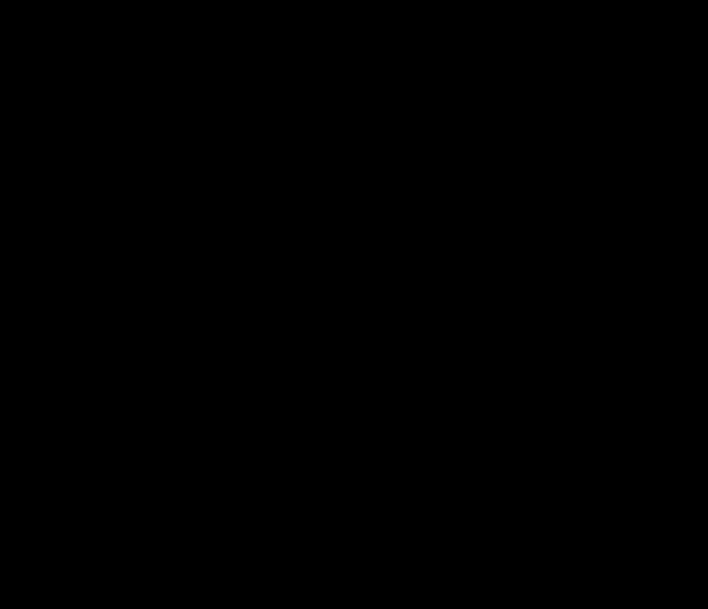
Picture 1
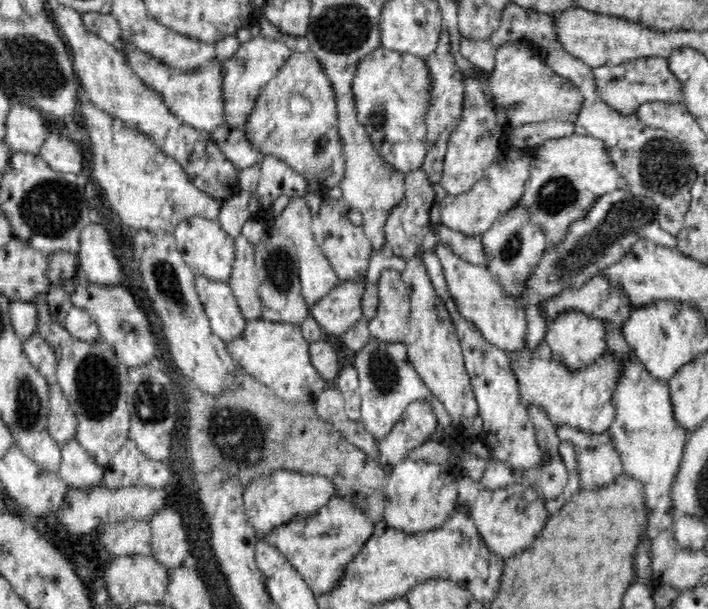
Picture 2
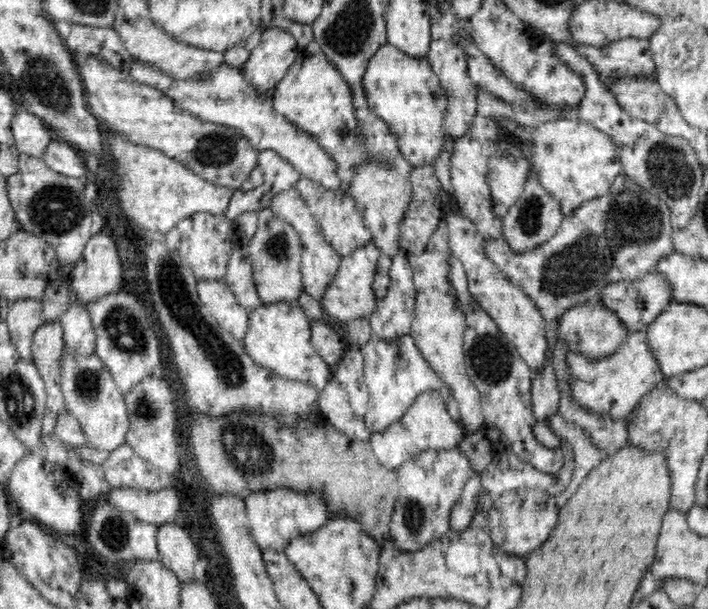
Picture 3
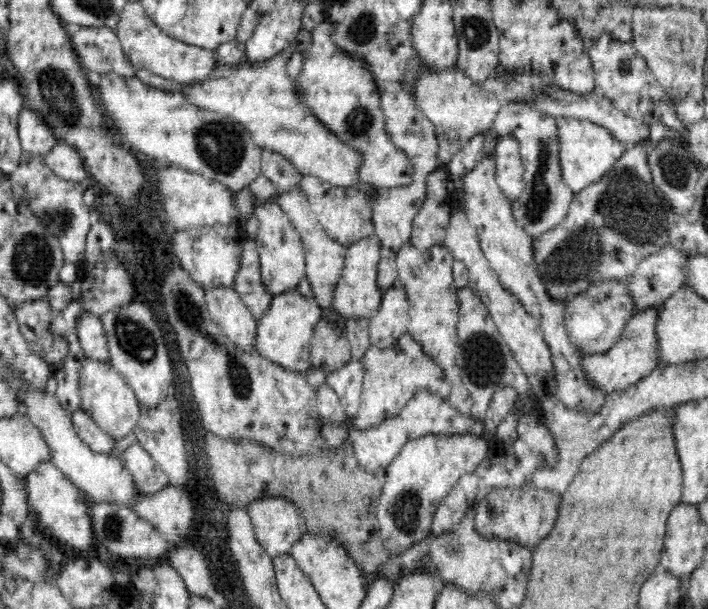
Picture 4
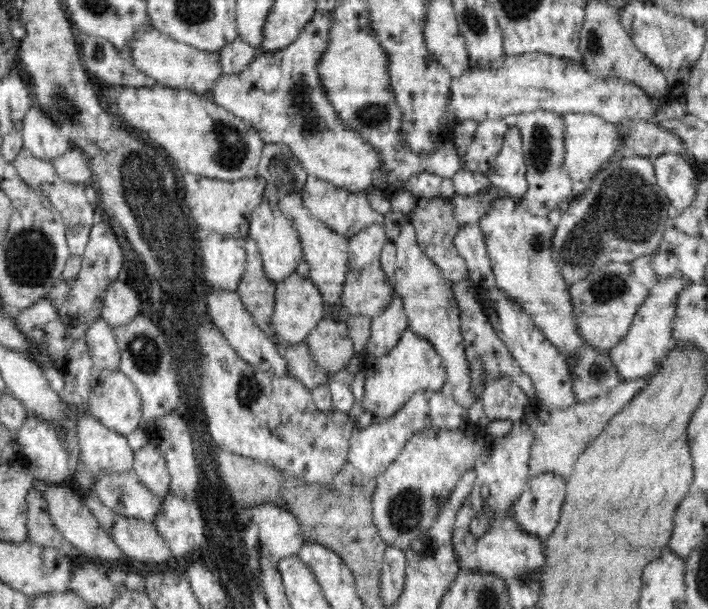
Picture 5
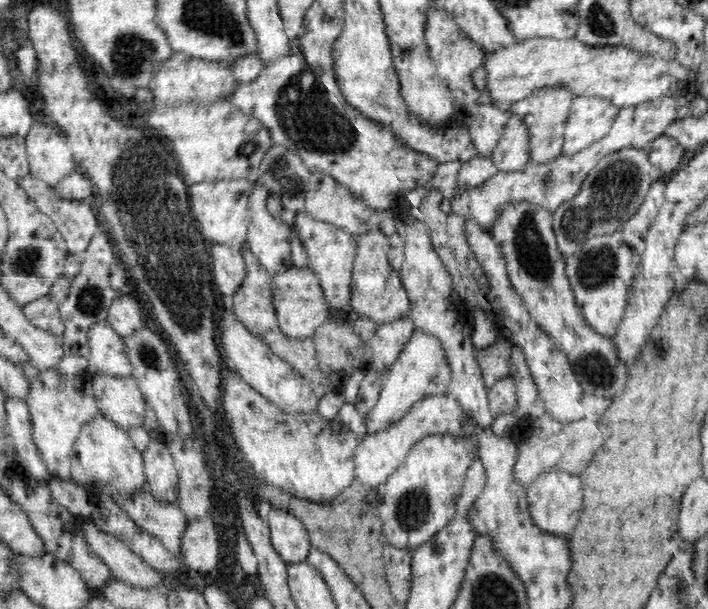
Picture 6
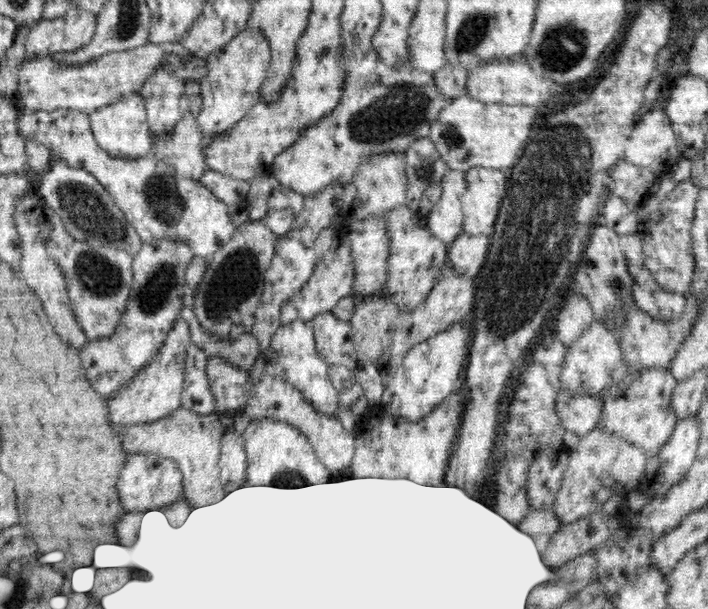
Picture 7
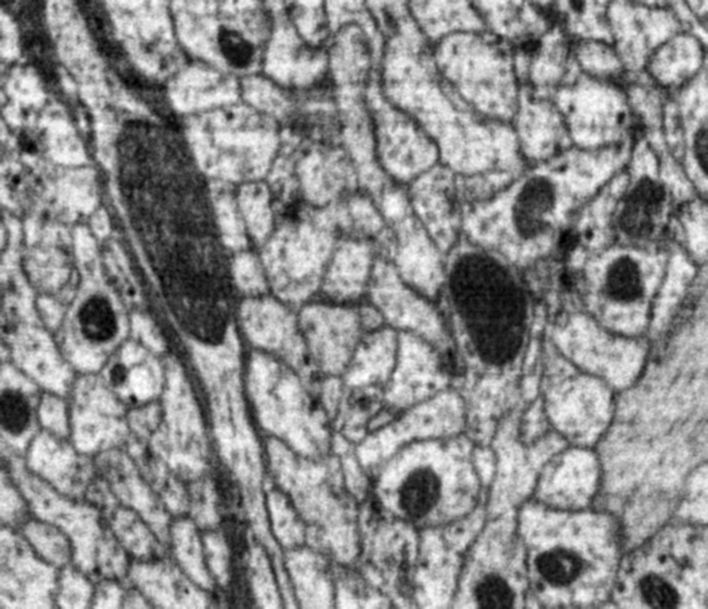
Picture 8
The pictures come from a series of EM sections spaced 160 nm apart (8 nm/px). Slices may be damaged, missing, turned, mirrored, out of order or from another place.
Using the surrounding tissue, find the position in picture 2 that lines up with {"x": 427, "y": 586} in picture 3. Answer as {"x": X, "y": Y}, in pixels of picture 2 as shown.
{"x": 415, "y": 570}

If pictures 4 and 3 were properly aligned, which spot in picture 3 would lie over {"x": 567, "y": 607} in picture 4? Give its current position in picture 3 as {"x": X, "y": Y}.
{"x": 567, "y": 606}

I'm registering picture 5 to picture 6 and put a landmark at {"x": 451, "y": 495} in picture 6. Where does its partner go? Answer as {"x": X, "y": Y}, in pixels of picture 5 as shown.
{"x": 447, "y": 489}

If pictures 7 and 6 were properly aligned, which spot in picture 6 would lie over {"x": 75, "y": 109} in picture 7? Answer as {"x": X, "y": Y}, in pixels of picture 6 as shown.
{"x": 640, "y": 94}

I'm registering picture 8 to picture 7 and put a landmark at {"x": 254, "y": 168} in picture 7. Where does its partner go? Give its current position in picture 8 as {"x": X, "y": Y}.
{"x": 455, "y": 163}

